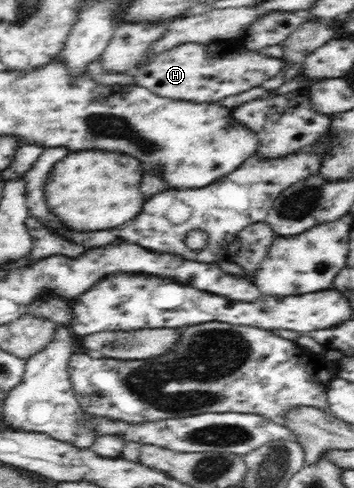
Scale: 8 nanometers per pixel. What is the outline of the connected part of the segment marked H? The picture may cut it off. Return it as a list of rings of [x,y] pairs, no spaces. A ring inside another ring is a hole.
[[[230,39],[208,44],[178,44],[166,52],[160,52],[147,65],[134,70],[132,75],[135,86],[146,88],[156,96],[200,104],[216,103],[218,100],[260,87],[266,80],[280,74],[284,68],[285,62],[282,59],[267,58],[256,50],[248,50],[241,41]]]

